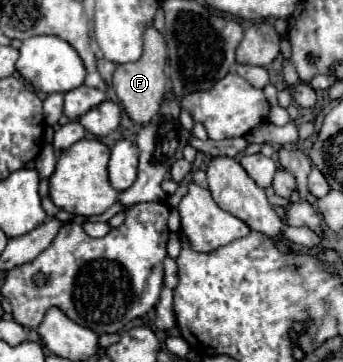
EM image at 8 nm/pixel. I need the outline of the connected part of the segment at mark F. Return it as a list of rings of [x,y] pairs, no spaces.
[[[148,25],[144,29],[144,53],[142,53],[142,57],[136,63],[118,65],[116,71],[114,71],[112,87],[114,87],[122,107],[126,109],[130,119],[136,121],[136,123],[146,125],[160,109],[160,103],[162,103],[162,99],[166,95],[166,89],[168,89],[166,75],[164,75],[166,57],[168,57],[168,47],[166,47],[164,35],[154,25]]]

